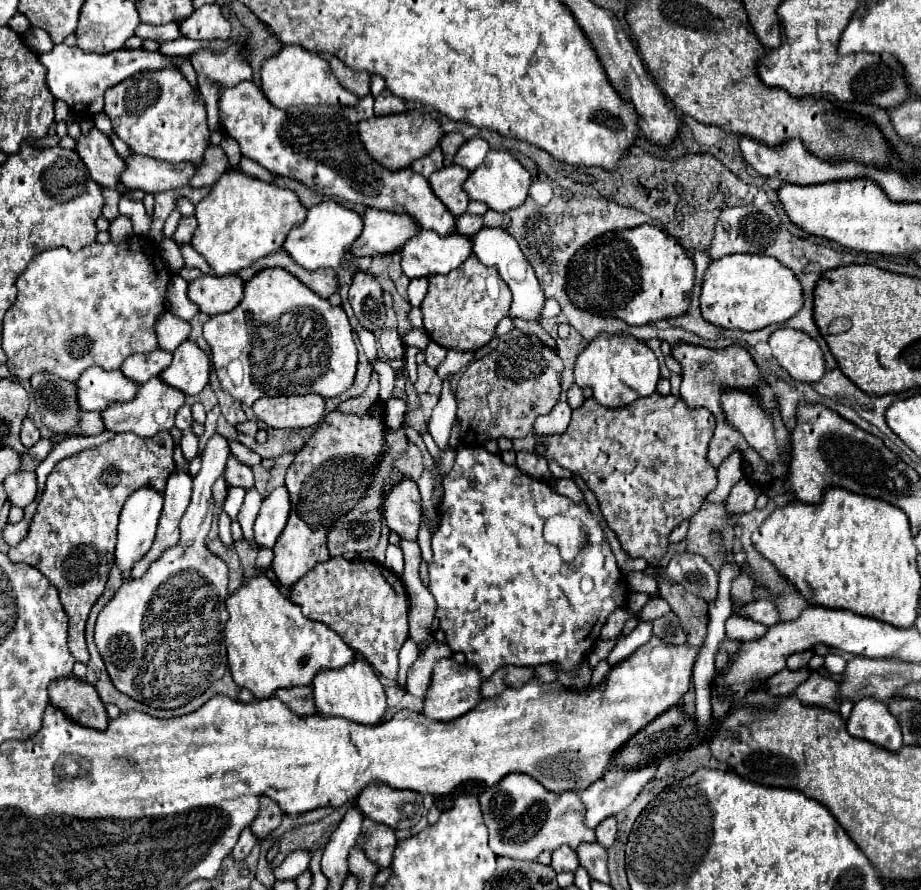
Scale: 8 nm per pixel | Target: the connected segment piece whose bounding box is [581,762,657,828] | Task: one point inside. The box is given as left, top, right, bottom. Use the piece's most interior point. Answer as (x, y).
(616, 789)

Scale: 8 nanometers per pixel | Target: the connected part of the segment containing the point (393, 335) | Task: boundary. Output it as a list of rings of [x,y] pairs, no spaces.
[[[383,330],[379,336],[379,344],[381,344],[383,354],[391,360],[399,360],[405,354],[405,348],[403,348],[403,342],[401,342],[397,330]]]

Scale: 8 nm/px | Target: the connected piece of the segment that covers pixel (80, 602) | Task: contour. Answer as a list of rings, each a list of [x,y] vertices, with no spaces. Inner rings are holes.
[[[123,432],[97,448],[59,460],[47,476],[27,536],[9,550],[13,562],[37,568],[59,590],[63,610],[69,618],[69,650],[83,664],[89,660],[85,622],[91,606],[104,592],[113,566],[119,512],[125,500],[139,488],[147,486],[155,488],[155,492],[165,492],[167,478],[175,470],[173,446],[169,432],[159,432],[151,438]]]

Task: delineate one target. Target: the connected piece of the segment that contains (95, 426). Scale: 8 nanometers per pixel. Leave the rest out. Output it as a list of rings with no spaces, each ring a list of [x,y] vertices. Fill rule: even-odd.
[[[81,412],[81,420],[77,428],[69,431],[69,436],[95,436],[104,431],[104,424],[100,412]]]

